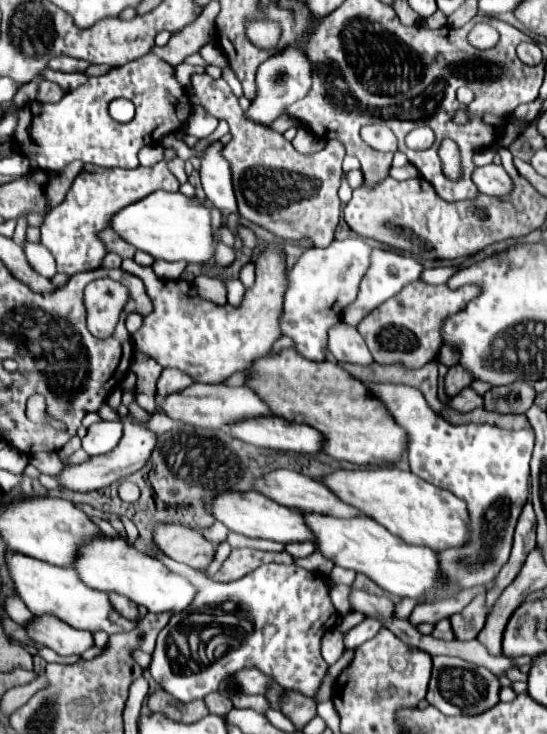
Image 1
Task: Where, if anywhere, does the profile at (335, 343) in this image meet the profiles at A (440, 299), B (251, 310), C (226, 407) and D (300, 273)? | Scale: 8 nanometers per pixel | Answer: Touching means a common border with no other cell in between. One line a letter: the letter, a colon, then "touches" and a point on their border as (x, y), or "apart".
A: touches (365, 342)
B: apart
C: apart
D: touches (329, 330)

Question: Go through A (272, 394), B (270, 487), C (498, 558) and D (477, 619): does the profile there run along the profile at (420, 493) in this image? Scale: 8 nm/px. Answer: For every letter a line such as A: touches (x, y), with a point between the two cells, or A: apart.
A: touches (375, 465)
B: touches (340, 498)
C: touches (456, 497)
D: apart

